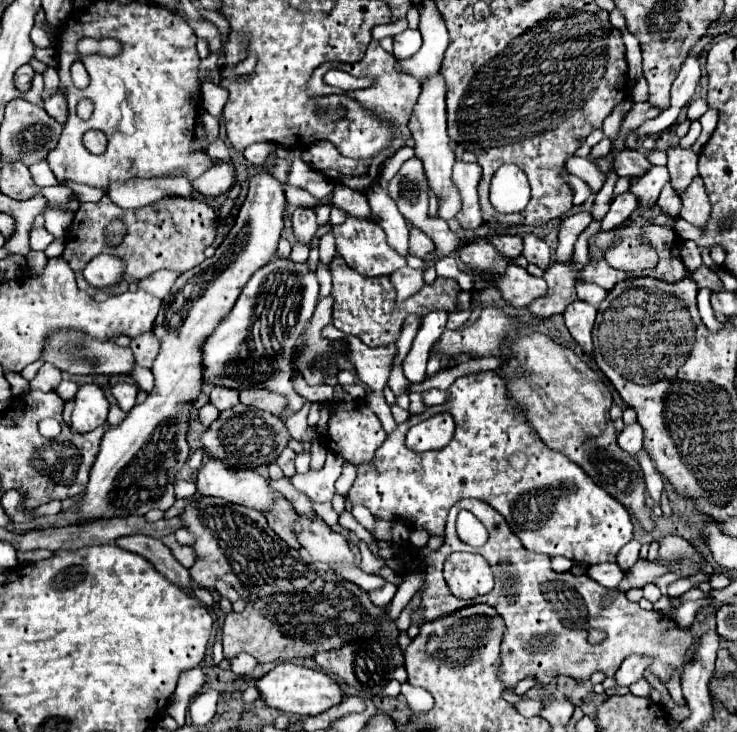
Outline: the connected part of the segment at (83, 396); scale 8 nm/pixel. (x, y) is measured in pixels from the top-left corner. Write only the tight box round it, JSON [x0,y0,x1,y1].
[71,384,109,432]

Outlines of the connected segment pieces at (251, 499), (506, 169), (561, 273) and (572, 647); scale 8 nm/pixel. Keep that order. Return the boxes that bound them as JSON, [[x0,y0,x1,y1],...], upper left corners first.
[[197,460,277,512],[491,164,531,212],[529,258,579,318],[409,498,697,688]]

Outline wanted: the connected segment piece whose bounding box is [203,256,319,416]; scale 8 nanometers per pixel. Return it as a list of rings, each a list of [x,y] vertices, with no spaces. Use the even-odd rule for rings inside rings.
[[[275,256],[261,266],[231,310],[231,316],[219,324],[207,344],[203,344],[203,366],[207,372],[207,384],[225,388],[269,388],[283,394],[289,402],[289,416],[301,410],[303,398],[291,386],[289,358],[297,344],[299,334],[313,316],[319,300],[319,282],[307,262],[293,262],[289,258]]]

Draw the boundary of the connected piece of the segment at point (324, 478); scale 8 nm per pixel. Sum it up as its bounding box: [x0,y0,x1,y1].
[291,452,343,504]

